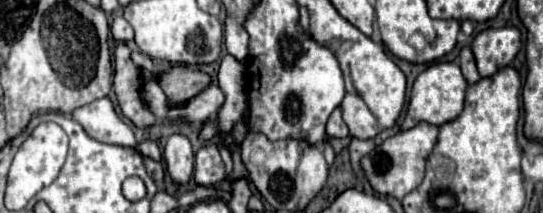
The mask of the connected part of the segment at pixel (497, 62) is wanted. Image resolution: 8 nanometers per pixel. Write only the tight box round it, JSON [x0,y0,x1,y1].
[471,27,521,77]

